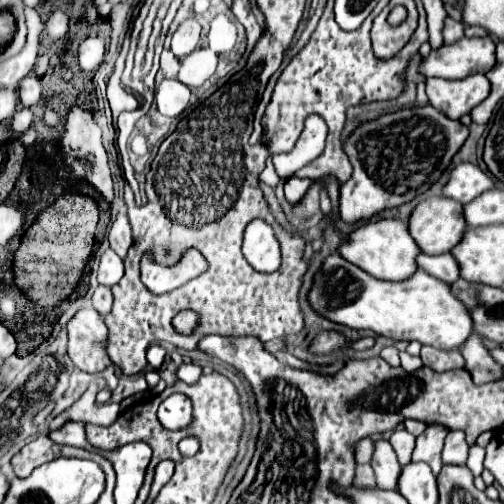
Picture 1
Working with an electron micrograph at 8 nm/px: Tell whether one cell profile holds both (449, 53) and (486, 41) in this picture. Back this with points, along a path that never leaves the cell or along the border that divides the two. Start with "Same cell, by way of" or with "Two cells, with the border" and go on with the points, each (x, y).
Same cell, by way of (486, 50)

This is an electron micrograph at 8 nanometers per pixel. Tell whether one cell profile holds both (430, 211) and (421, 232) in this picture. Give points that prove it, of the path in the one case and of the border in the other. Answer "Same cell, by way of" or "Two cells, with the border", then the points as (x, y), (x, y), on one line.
Same cell, by way of (433, 224)

